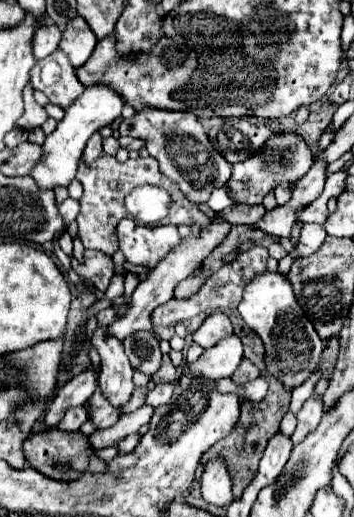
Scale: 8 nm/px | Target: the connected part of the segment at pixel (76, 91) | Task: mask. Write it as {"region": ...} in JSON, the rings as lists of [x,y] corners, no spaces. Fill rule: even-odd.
{"region":[[[59,49],[53,51],[47,59],[41,59],[33,65],[31,85],[37,91],[43,91],[53,105],[59,105],[63,109],[67,109],[85,91],[67,55],[63,55]]]}

